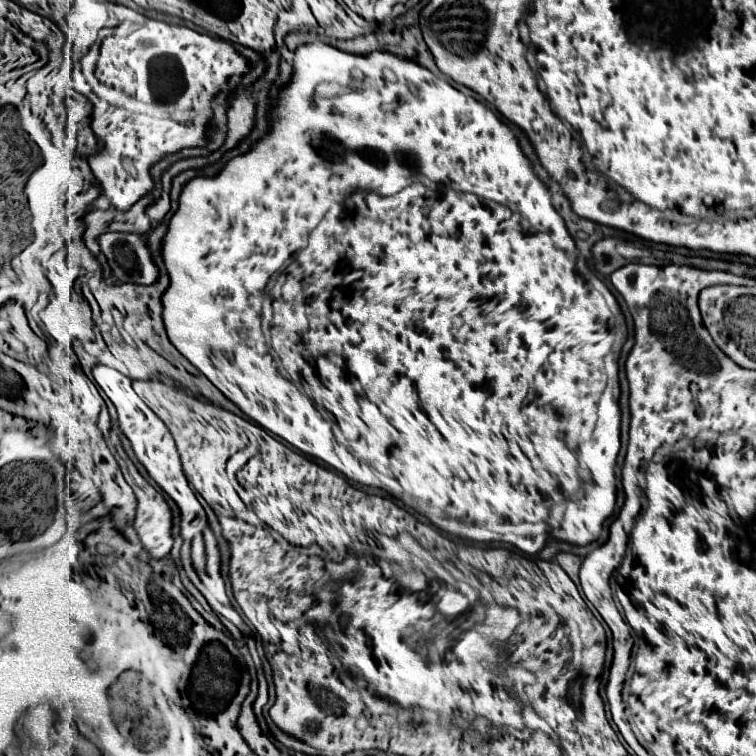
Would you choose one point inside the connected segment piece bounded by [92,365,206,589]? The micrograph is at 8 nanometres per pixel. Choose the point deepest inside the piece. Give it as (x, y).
(154, 446)

